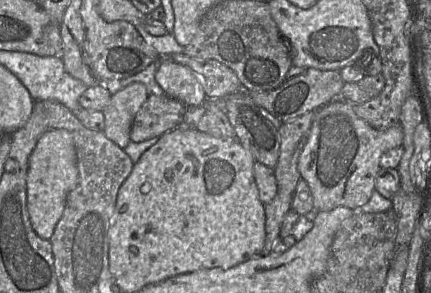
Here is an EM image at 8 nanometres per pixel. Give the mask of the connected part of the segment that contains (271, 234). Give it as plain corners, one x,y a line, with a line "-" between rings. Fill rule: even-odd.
277,193
274,199
264,206
265,210
265,242
261,255
271,253
275,240
279,236
280,227
286,213
291,210
294,194

